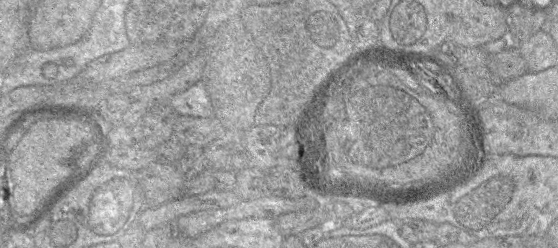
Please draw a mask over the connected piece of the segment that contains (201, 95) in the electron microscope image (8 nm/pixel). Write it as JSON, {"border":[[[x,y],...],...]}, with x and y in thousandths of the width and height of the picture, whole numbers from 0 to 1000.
{"border":[[[362,323],[310,383],[303,419],[323,468],[362,476],[384,468],[378,403]]]}

